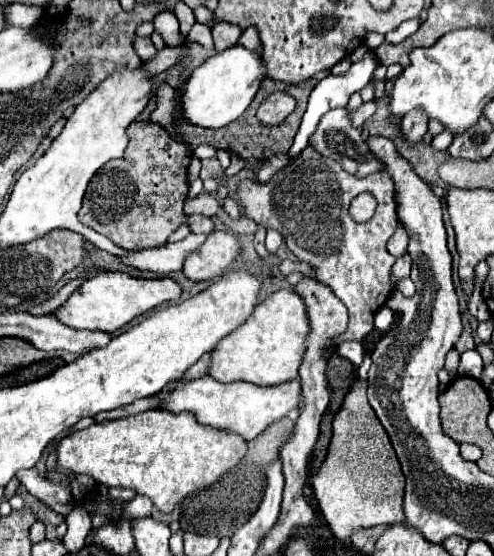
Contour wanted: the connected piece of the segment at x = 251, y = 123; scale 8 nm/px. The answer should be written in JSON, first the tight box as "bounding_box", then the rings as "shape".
{"bounding_box":[177,71,329,161],"shape":[[[323,71],[323,73],[313,75],[309,81],[299,83],[299,85],[295,87],[295,101],[297,101],[297,105],[295,105],[293,113],[287,115],[287,119],[285,119],[283,123],[275,125],[275,127],[271,127],[271,125],[263,125],[261,121],[257,121],[257,117],[255,117],[255,107],[249,107],[249,111],[245,111],[245,115],[241,115],[241,119],[229,123],[229,127],[223,127],[221,131],[211,131],[211,129],[203,129],[203,127],[191,125],[191,123],[187,123],[185,119],[181,119],[181,115],[179,115],[179,107],[177,107],[179,133],[183,135],[185,143],[191,145],[193,149],[195,149],[197,145],[205,143],[205,145],[211,145],[211,147],[215,147],[215,149],[231,151],[231,153],[235,153],[235,155],[239,155],[239,157],[243,157],[243,159],[259,159],[259,161],[265,161],[265,159],[269,159],[269,157],[273,157],[273,155],[277,155],[277,153],[285,153],[285,151],[293,145],[293,137],[295,137],[295,133],[299,131],[301,117],[303,117],[303,113],[305,113],[305,109],[307,109],[309,93],[311,93],[313,87],[315,87],[323,77],[327,77],[327,75],[329,75],[329,71]]]}

